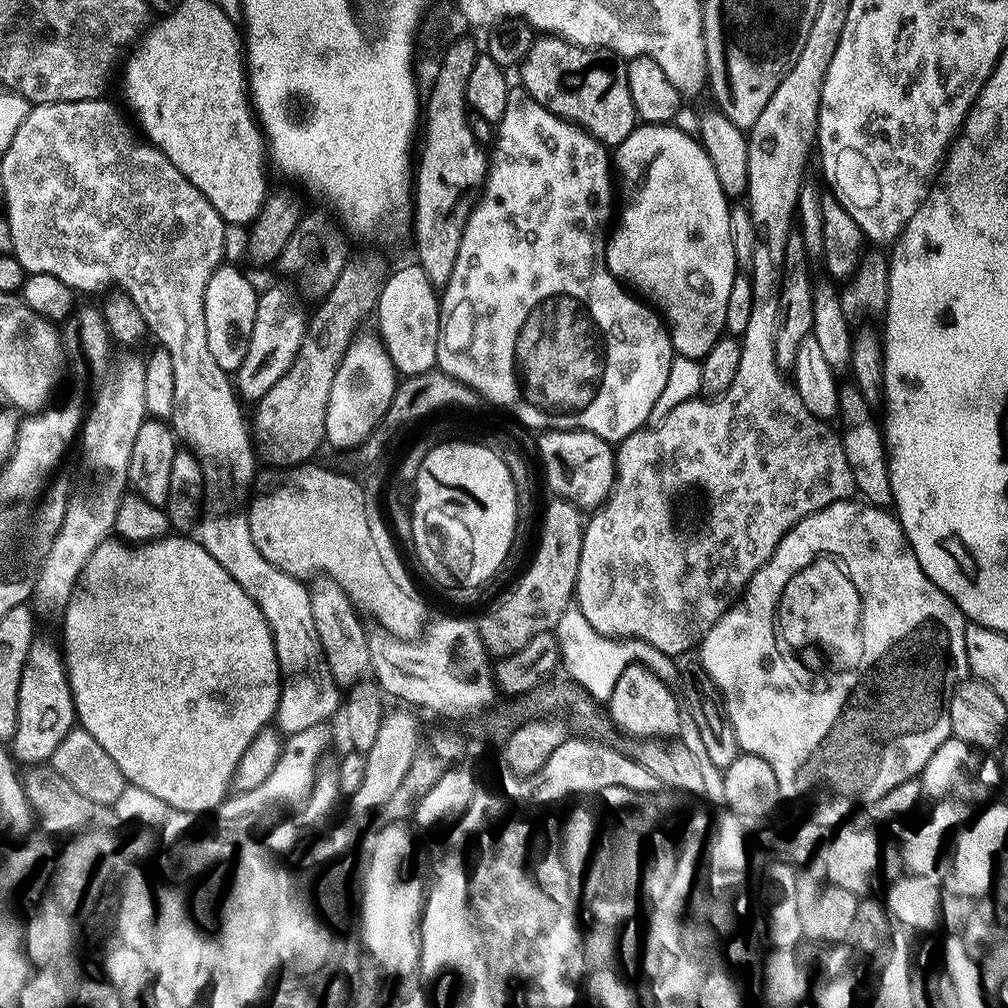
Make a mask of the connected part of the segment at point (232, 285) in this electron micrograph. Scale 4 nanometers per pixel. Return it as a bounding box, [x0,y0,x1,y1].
[204,263,258,374]

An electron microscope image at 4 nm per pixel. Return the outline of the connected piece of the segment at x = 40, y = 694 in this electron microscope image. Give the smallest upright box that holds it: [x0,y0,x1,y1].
[10,639,77,765]

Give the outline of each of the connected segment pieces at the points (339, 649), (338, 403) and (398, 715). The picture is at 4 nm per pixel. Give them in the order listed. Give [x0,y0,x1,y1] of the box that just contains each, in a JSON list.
[[308,574,371,688],[324,335,398,450],[348,706,422,821]]

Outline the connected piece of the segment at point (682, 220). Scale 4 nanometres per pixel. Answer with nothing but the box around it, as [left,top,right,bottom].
[604,123,738,361]

